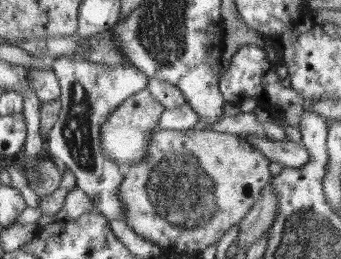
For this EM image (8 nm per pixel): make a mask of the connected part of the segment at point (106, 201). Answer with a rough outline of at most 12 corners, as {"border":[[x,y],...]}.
{"border":[[60,56],[61,110],[45,138],[96,210],[126,220],[124,171],[100,130],[150,77]]}

